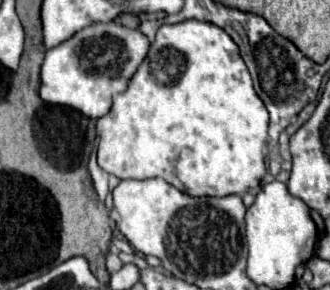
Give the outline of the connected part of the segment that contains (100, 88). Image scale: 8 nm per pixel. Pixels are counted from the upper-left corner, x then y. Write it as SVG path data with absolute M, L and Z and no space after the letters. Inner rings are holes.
M116 22L88 26L46 52L40 96L44 102L76 108L88 118L102 118L112 106L112 96L126 90L128 80L146 54L148 38L138 30L130 30ZM90 62L96 62L96 66L88 66Z

